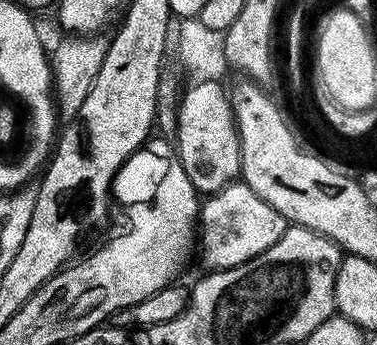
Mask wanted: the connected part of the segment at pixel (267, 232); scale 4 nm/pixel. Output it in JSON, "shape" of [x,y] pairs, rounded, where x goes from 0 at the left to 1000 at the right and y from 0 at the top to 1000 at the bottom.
{"shape":[[[647,530],[597,536],[581,559],[554,562],[531,594],[531,733],[549,783],[613,780],[711,728],[764,661],[759,632],[732,612],[679,554]]]}

